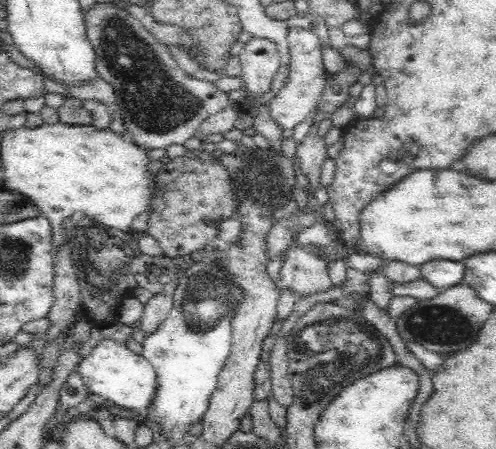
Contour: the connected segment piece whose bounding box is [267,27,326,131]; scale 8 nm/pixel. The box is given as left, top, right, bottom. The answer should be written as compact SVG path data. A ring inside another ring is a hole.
M289 27L287 43L291 56L289 62L290 76L284 81L276 96L267 103L270 117L283 131L288 130L288 128L296 128L313 109L316 109L326 79L322 77L326 71L323 65L322 42L317 35L302 27Z

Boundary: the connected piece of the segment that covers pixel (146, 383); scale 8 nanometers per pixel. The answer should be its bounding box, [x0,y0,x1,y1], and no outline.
[76,340,156,414]

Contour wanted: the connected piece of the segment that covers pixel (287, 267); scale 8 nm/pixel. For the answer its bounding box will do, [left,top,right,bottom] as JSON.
[280,247,336,301]

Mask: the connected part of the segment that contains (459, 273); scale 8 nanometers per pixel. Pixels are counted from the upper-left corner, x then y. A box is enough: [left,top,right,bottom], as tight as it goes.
[419,259,465,292]

